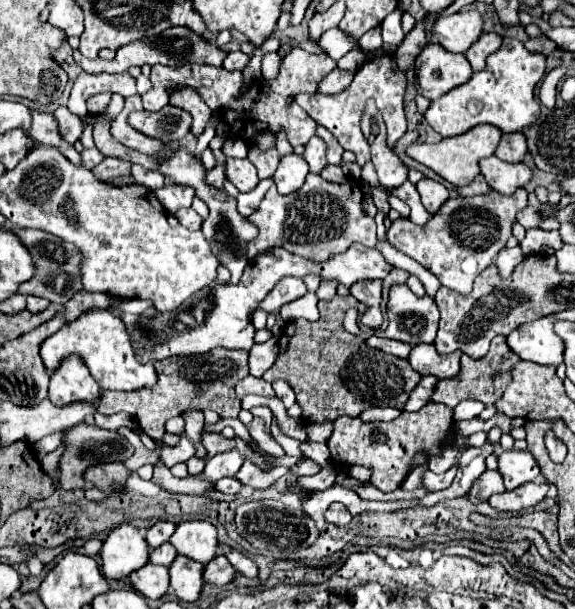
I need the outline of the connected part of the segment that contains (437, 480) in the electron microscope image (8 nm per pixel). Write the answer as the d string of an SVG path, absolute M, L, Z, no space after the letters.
M451 468L445 474L433 474L431 470L425 470L423 476L421 476L421 486L427 492L437 492L437 490L449 488L451 482L453 482L453 478L455 478L455 472L457 472L457 468Z

